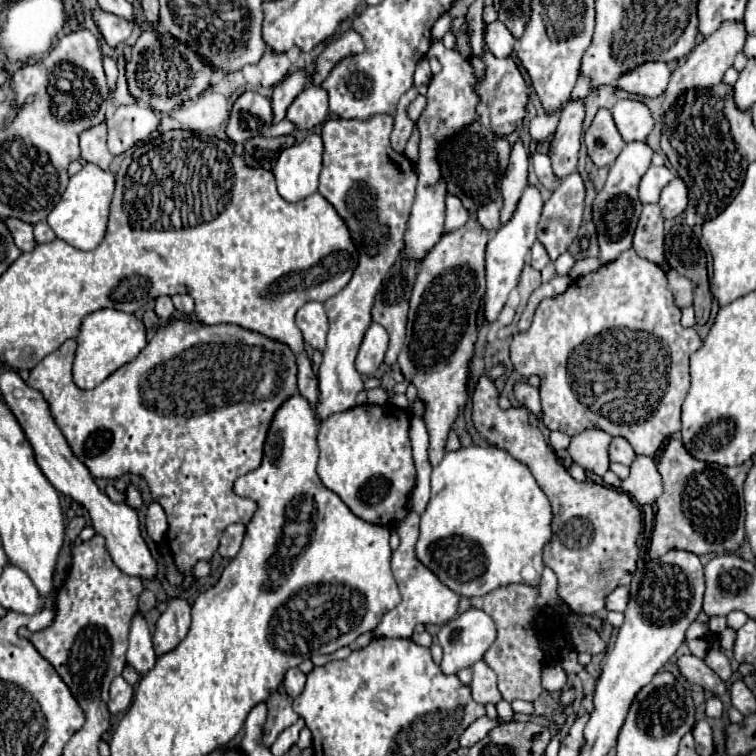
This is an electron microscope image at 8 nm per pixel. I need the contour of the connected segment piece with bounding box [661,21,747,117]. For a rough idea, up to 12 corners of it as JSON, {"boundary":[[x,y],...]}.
{"boundary":[[723,23],[673,71],[663,113],[691,89],[721,83],[745,43]]}

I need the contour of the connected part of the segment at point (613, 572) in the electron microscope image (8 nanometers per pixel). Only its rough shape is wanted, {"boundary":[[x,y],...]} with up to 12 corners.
{"boundary":[[473,389],[473,427],[551,501],[543,563],[579,615],[629,585],[641,511],[557,463],[525,407]]}

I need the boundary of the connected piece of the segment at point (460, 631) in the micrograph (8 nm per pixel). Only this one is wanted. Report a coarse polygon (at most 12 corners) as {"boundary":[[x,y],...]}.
{"boundary":[[469,609],[445,623],[441,671],[455,675],[483,659],[493,619]]}

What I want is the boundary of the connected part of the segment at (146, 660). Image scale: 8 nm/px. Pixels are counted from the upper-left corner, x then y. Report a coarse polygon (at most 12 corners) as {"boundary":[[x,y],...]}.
{"boundary":[[143,615],[131,619],[127,663],[145,675],[155,651]]}

